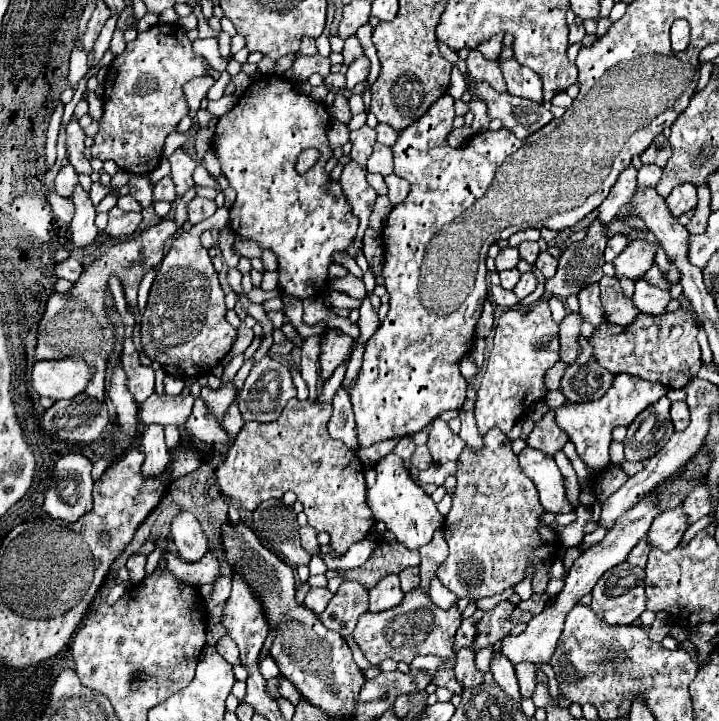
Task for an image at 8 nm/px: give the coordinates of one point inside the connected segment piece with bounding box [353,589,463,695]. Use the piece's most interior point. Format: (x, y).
(416, 626)

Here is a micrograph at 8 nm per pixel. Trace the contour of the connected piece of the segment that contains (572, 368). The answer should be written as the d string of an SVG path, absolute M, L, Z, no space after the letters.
M573 361L567 365L559 389L567 401L585 403L601 399L611 387L611 381L613 373L605 371L605 367L597 365L595 361L587 361L583 365Z

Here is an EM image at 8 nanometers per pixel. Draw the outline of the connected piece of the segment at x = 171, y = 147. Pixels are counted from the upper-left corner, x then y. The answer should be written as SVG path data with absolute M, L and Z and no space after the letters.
M199 124L193 125L188 134L175 132L168 135L163 147L163 157L169 157L178 147L183 146L190 137L196 135L198 129L200 129Z

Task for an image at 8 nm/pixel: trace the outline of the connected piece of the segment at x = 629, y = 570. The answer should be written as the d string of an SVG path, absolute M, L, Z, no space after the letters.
M627 561L611 567L603 573L603 577L597 581L597 585L591 591L591 609L597 611L607 623L611 625L629 625L633 623L645 609L645 571L641 567L633 567Z

